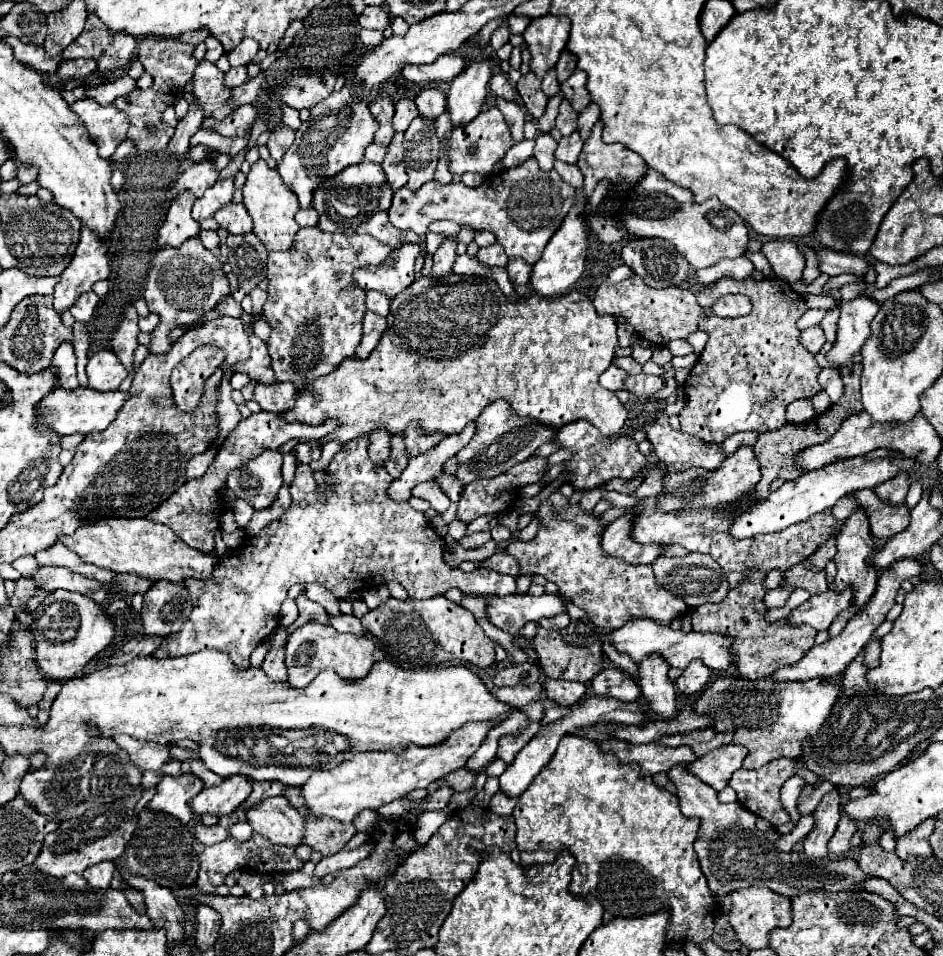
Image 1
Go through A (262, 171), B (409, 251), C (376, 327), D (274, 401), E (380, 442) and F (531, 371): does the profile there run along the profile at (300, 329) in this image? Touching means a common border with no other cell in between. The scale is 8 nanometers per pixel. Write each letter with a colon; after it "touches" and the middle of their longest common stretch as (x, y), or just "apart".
A: touches (292, 245)
B: touches (366, 266)
C: touches (361, 334)
D: touches (291, 382)
E: apart
F: touches (326, 374)

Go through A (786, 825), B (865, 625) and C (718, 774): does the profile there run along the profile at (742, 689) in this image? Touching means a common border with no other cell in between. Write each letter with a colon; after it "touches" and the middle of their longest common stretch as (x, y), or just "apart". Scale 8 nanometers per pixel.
A: touches (769, 761)
B: touches (801, 681)
C: touches (745, 748)

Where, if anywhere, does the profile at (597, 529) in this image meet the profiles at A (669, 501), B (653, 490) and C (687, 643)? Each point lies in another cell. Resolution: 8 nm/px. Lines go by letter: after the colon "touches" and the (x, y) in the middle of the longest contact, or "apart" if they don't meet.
A: apart
B: apart
C: touches (638, 618)

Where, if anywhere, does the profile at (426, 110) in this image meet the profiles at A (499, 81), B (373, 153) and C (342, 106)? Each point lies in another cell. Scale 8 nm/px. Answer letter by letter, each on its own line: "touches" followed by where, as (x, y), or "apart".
A: apart
B: apart
C: apart

